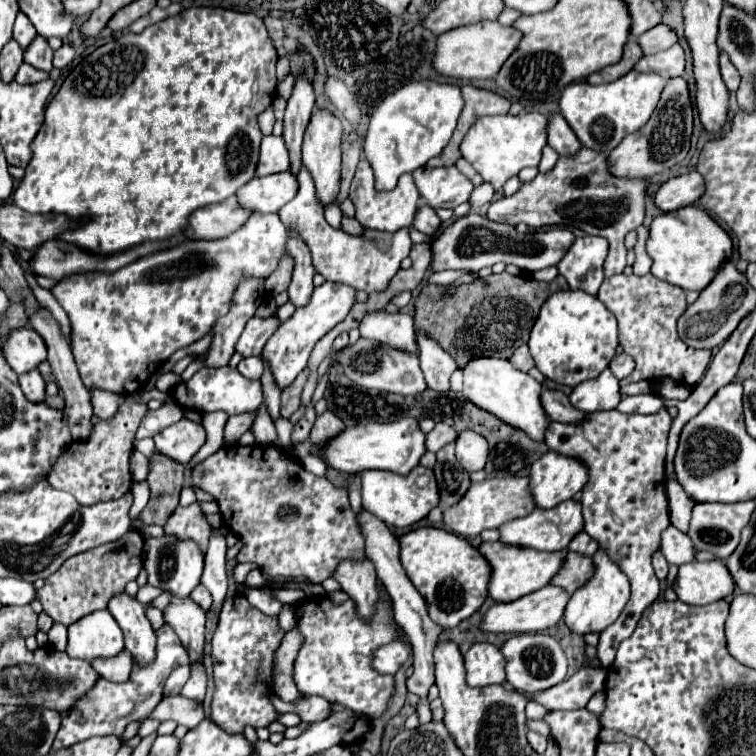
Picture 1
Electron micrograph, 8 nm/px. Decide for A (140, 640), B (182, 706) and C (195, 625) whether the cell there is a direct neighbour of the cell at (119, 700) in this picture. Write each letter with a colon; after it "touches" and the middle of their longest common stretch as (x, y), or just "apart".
A: touches (154, 651)
B: touches (155, 707)
C: touches (180, 640)

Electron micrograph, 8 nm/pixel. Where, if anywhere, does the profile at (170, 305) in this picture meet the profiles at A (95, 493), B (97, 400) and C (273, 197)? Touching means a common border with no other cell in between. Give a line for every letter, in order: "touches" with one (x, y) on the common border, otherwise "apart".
A: touches (131, 392)
B: touches (106, 390)
C: touches (265, 213)

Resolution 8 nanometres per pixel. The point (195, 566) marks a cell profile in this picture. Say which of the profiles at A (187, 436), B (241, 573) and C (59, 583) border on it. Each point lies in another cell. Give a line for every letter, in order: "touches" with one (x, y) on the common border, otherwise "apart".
A: apart
B: apart
C: touches (141, 553)

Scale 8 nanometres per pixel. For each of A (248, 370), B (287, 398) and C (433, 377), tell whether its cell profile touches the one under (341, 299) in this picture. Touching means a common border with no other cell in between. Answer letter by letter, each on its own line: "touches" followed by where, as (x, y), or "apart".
A: touches (261, 361)
B: touches (294, 379)
C: apart

